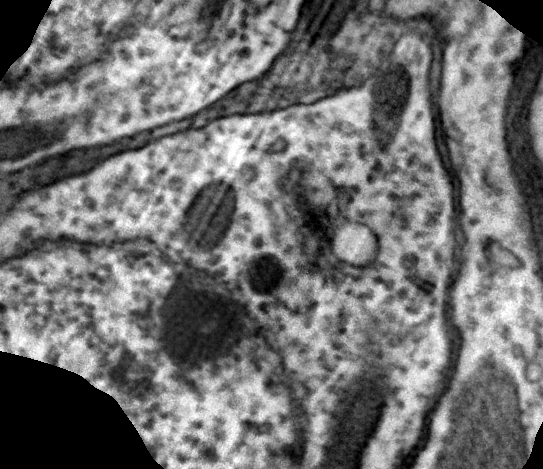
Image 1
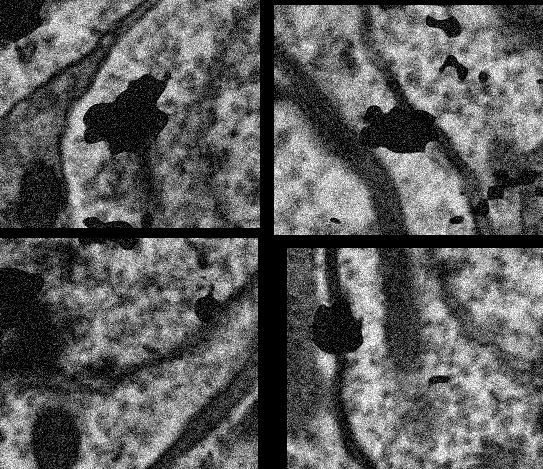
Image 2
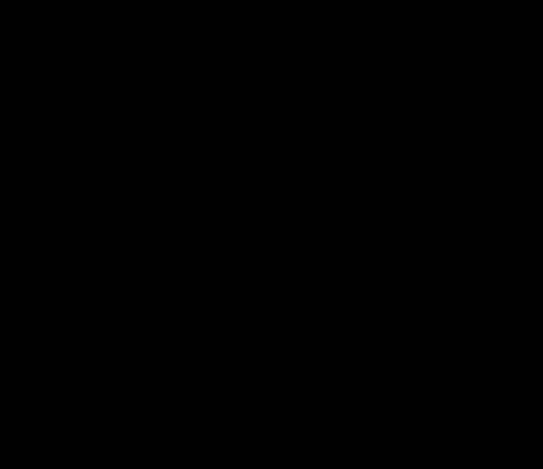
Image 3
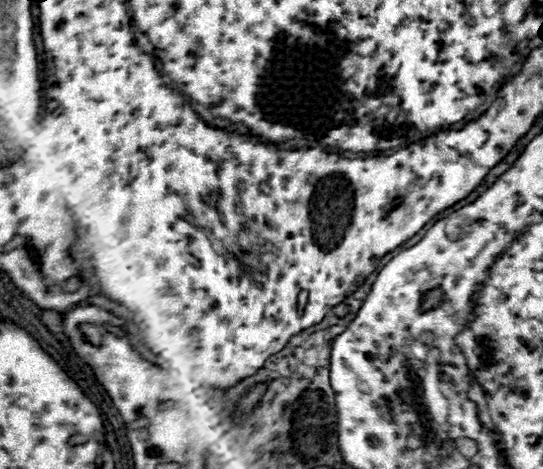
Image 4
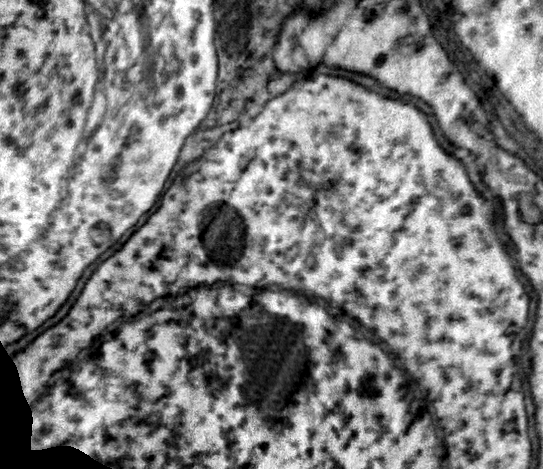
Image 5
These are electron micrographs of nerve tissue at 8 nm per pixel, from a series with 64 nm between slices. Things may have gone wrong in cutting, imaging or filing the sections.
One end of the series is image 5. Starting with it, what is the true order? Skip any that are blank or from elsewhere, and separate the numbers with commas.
5, 4, 2, 1

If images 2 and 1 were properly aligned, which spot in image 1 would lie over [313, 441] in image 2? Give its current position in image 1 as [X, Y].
[488, 359]

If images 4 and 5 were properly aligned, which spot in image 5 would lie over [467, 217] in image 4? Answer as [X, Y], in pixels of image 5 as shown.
[95, 243]

